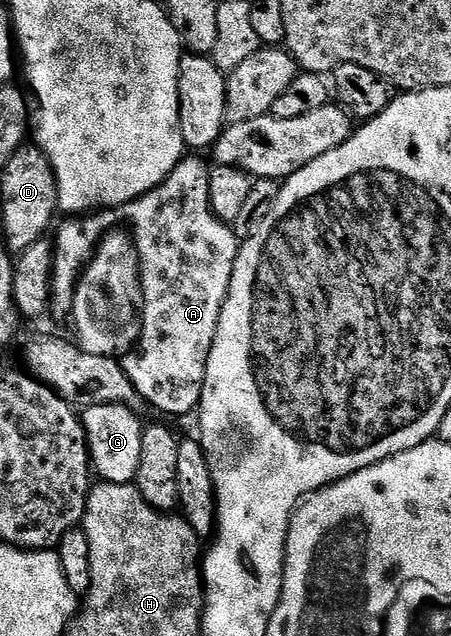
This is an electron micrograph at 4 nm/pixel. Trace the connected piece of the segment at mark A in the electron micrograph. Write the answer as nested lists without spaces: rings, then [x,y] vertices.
[[[187,156],[183,161],[177,164],[177,168],[173,168],[170,176],[161,183],[157,188],[150,190],[148,194],[143,194],[140,198],[135,198],[132,202],[127,202],[126,205],[118,208],[104,210],[102,212],[92,213],[90,216],[71,216],[66,219],[67,222],[59,230],[59,235],[54,235],[53,241],[55,243],[55,271],[51,273],[51,296],[53,299],[53,314],[59,318],[67,318],[71,312],[71,306],[75,302],[75,287],[78,286],[80,278],[83,276],[84,270],[87,269],[88,262],[95,257],[100,243],[108,234],[112,233],[116,228],[123,228],[129,231],[134,244],[135,250],[139,253],[139,279],[143,285],[143,331],[139,337],[139,344],[137,349],[126,359],[125,369],[131,382],[137,388],[137,392],[143,397],[144,403],[148,407],[152,406],[155,410],[160,410],[163,414],[187,414],[198,407],[201,400],[201,392],[205,384],[205,372],[207,371],[207,361],[211,355],[211,349],[215,343],[217,336],[217,328],[219,327],[219,317],[223,311],[223,305],[227,299],[229,292],[229,284],[233,280],[233,272],[235,265],[239,259],[239,251],[241,249],[241,239],[234,229],[228,223],[223,222],[215,215],[209,200],[209,186],[211,184],[212,167],[206,166],[202,162],[202,157]]]

